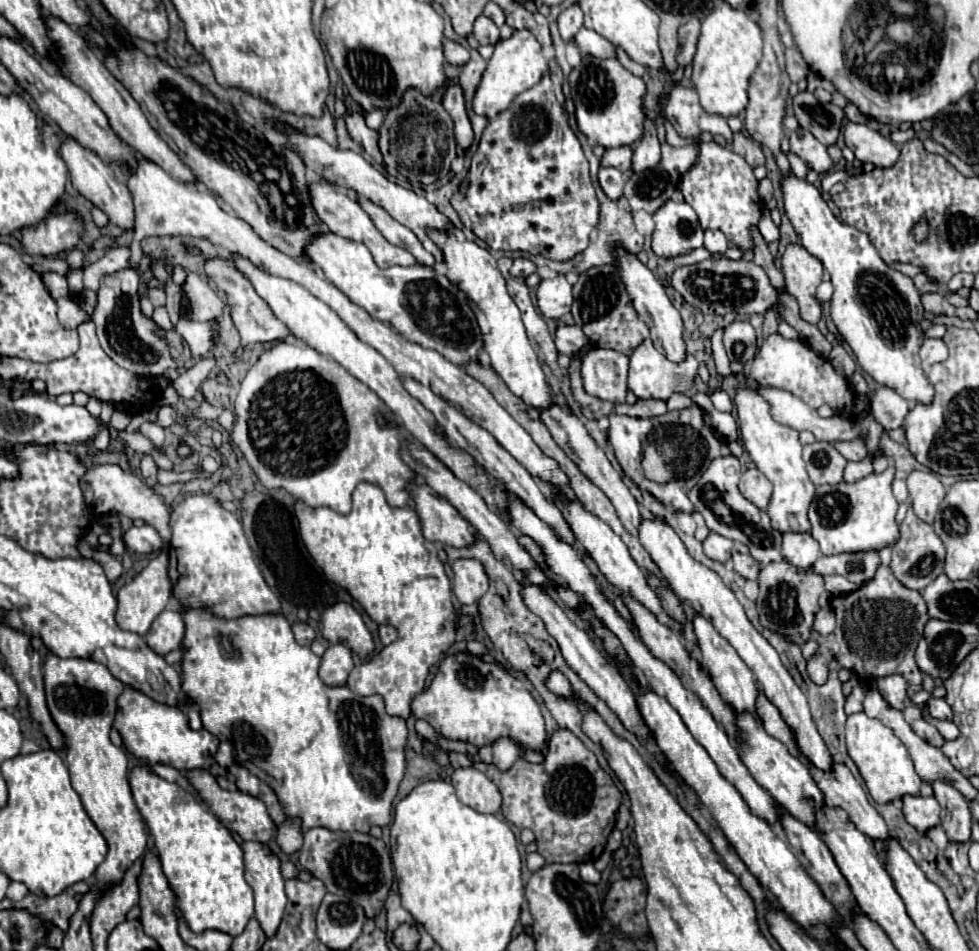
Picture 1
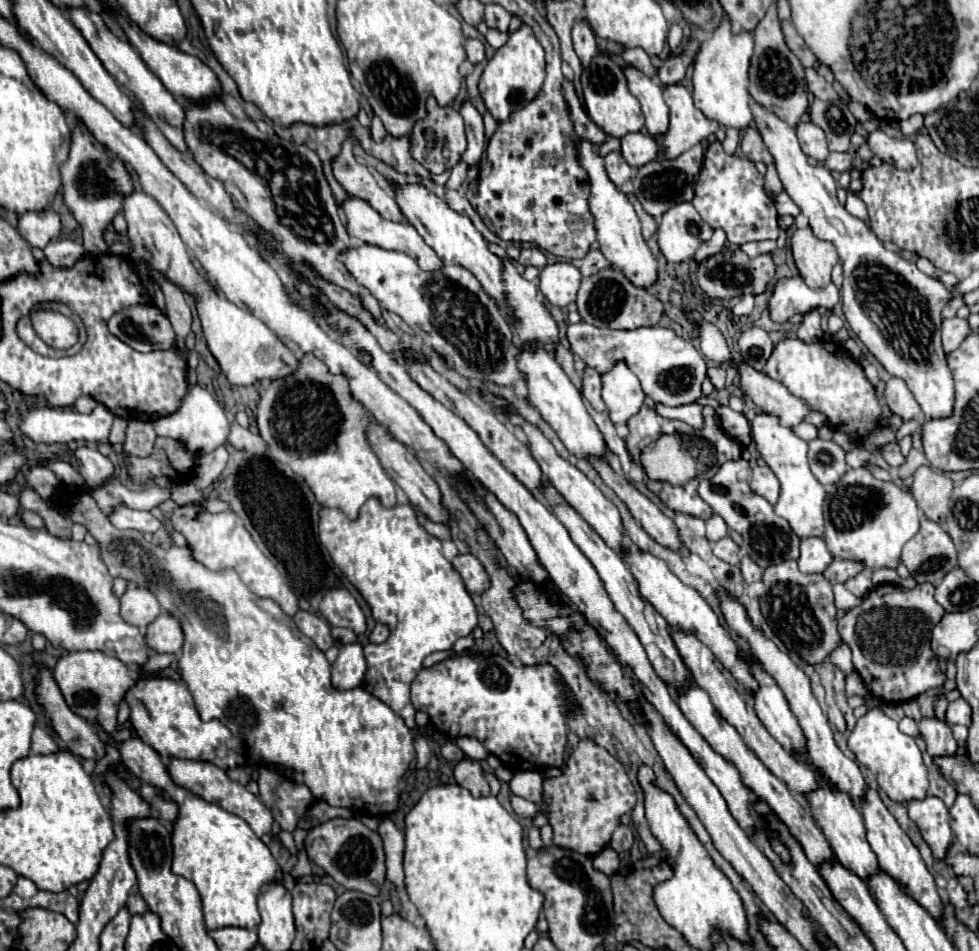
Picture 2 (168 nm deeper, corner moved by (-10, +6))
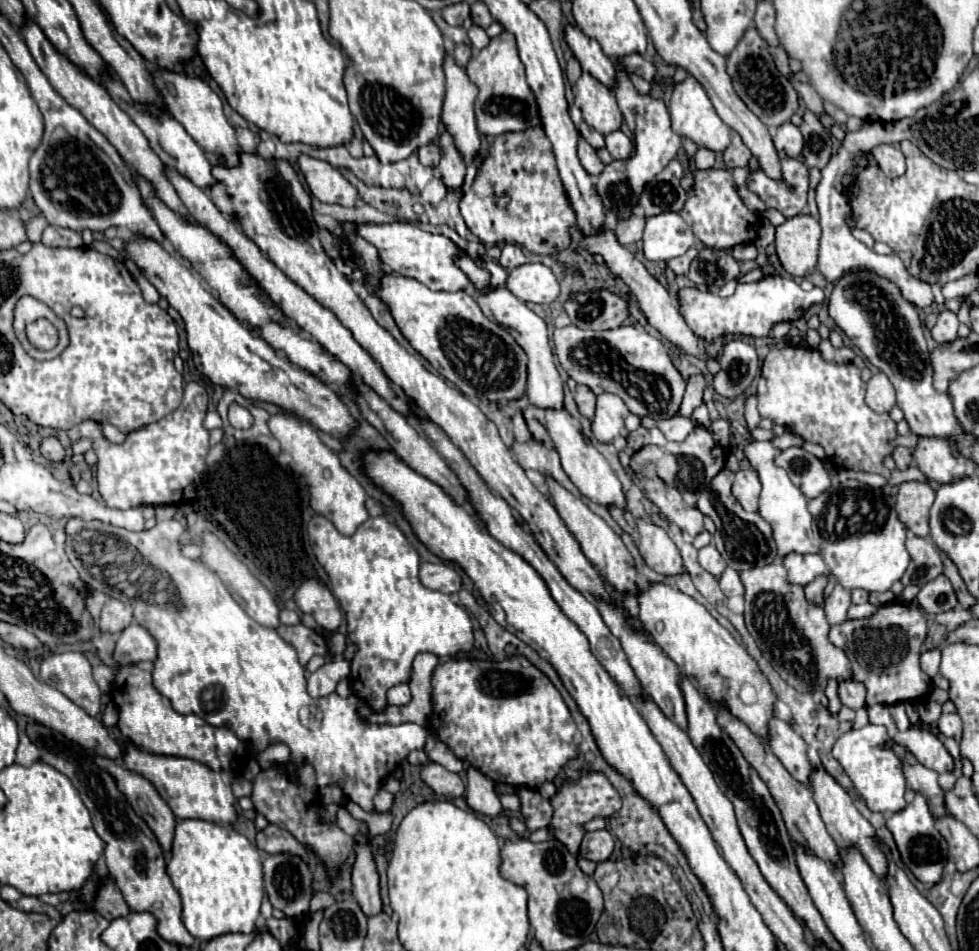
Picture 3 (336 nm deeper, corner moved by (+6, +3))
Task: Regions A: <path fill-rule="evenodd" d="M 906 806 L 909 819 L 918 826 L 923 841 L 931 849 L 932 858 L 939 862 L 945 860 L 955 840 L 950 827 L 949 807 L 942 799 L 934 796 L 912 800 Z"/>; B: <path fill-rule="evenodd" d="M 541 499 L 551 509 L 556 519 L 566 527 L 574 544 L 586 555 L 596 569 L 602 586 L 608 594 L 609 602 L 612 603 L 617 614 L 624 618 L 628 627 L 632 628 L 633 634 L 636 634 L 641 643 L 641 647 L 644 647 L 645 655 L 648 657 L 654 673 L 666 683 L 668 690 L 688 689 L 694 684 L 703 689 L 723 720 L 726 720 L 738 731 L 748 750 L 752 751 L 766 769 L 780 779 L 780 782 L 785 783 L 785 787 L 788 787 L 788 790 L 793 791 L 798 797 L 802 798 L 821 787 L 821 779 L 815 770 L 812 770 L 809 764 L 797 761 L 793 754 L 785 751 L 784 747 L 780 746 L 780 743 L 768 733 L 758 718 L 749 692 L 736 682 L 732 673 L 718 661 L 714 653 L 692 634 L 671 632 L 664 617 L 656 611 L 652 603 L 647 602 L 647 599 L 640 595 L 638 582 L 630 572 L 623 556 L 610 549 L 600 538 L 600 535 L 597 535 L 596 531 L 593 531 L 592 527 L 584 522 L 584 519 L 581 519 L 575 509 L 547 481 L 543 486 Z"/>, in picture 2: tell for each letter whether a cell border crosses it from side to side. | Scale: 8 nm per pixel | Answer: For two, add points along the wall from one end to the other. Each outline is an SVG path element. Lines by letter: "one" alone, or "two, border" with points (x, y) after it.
A: one
B: two, border (672, 632), (671, 638), (683, 662), (691, 672), (695, 683)

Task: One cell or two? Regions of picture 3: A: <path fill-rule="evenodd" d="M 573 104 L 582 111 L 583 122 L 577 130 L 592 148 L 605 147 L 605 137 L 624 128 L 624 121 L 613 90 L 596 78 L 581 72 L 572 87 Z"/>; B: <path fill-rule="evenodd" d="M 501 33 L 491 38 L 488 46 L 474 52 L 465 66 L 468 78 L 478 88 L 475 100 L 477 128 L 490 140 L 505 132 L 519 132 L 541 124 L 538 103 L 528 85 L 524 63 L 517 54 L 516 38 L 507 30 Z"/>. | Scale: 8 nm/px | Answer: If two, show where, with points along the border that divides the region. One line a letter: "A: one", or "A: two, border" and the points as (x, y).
A: two, border (583, 122), (585, 121), (605, 136)
B: one

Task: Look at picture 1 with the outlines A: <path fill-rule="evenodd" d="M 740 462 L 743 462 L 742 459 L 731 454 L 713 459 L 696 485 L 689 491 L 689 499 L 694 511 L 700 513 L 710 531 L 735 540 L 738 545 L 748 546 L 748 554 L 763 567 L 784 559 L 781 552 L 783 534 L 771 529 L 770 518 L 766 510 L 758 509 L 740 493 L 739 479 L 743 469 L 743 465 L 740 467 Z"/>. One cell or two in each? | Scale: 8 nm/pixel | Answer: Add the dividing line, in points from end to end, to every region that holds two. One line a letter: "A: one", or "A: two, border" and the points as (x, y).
A: one

